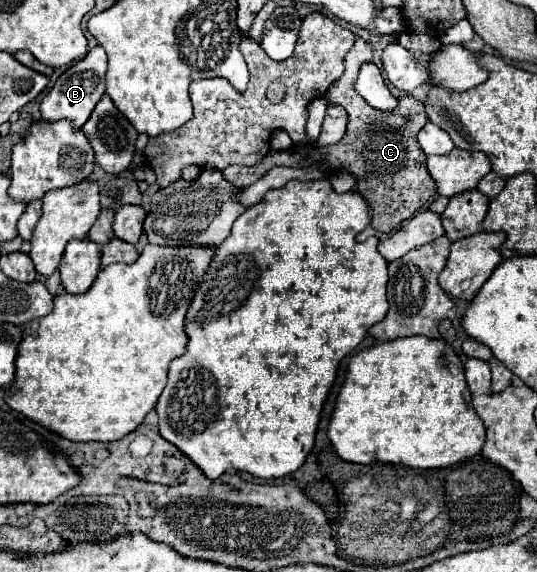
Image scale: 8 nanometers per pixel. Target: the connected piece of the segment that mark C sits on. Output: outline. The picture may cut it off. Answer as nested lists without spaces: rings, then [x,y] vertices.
[[[355,37],[355,47],[347,53],[345,59],[345,75],[342,75],[325,94],[328,102],[339,103],[345,107],[349,115],[347,133],[345,137],[335,145],[295,145],[287,151],[271,151],[265,155],[265,159],[259,163],[259,167],[241,167],[231,165],[223,169],[223,179],[233,183],[235,187],[247,187],[255,183],[259,177],[263,177],[273,167],[315,167],[319,165],[325,175],[333,175],[337,171],[347,171],[355,177],[355,189],[357,193],[367,201],[367,207],[371,211],[371,225],[381,233],[391,233],[397,229],[397,225],[409,217],[413,217],[427,201],[435,199],[437,187],[427,171],[427,155],[417,143],[417,133],[425,127],[427,115],[423,109],[423,103],[419,103],[413,97],[401,97],[399,105],[393,111],[379,111],[367,105],[361,95],[355,95],[353,83],[363,63],[371,62],[373,51],[371,45]]]

